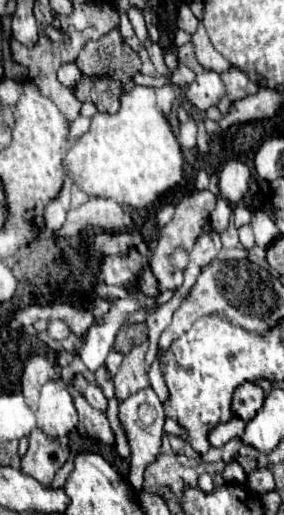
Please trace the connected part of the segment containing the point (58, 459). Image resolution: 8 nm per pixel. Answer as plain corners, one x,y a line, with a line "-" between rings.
41,429
31,431
29,449
21,459
21,471
35,477
39,483
49,485
55,471
69,459
69,449
49,439

